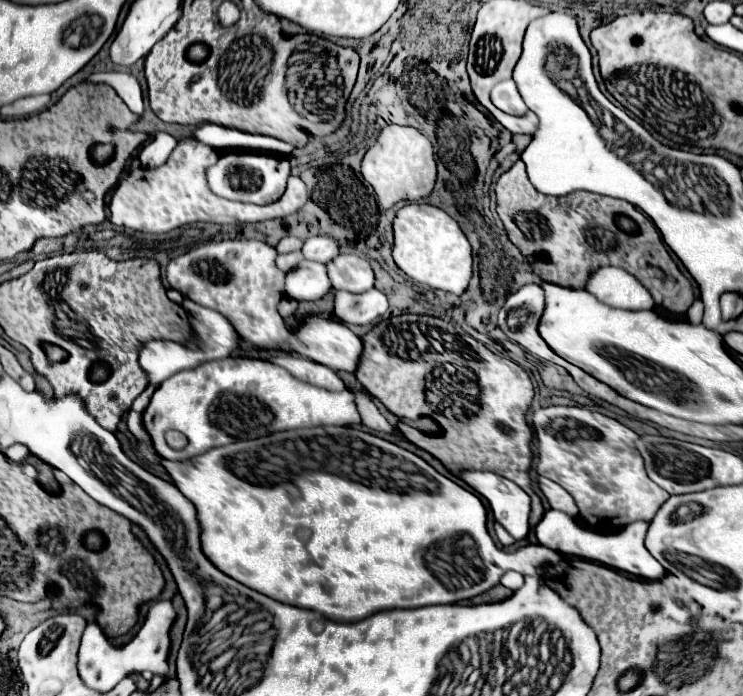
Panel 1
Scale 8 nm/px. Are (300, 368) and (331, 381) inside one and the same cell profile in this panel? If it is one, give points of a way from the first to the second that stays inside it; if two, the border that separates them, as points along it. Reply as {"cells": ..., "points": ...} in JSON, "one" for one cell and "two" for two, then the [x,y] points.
{"cells":"one","points":[[318,371]]}

